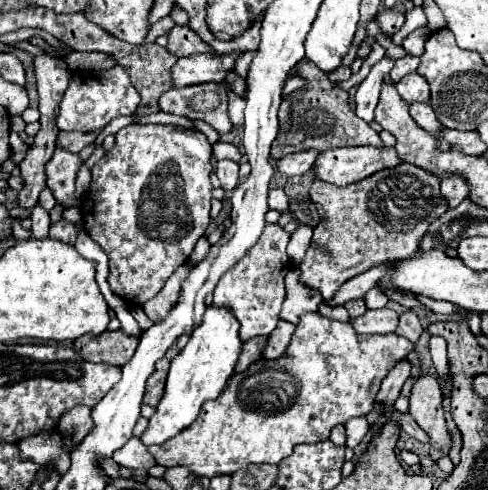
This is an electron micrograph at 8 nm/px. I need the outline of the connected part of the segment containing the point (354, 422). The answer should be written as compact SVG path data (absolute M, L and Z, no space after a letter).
M357 416L357 418L351 418L345 424L345 428L347 428L347 446L355 448L355 446L359 446L363 436L369 432L369 422L365 416Z

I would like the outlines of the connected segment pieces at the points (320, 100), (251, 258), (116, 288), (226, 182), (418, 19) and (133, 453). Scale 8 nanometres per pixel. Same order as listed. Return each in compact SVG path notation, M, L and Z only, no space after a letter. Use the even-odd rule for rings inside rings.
M299 64L297 66L299 74L309 78L309 84L293 92L293 130L289 134L277 134L273 146L271 146L271 158L279 160L291 152L303 152L303 150L317 150L325 152L329 148L341 148L341 146L383 146L379 134L365 122L361 120L351 108L349 108L349 96L345 90L335 86L325 72L321 72L313 64ZM329 92L339 92L331 94Z
M267 224L261 238L255 246L247 250L247 254L231 266L219 280L213 292L213 304L225 304L233 310L237 320L241 322L241 340L249 340L253 336L267 336L275 330L281 304L285 300L283 278L289 270L289 258L285 248L289 244L289 234L279 224Z
M129 124L115 136L115 148L91 170L93 180L81 212L85 232L109 256L111 290L129 304L145 304L205 234L211 208L211 144L195 128L165 124Z
M219 160L215 174L225 192L235 190L235 186L239 184L239 164L233 160Z
M415 7L405 14L405 22L398 32L392 37L392 41L396 45L402 45L403 40L417 28L427 24L427 18L422 7Z
M135 436L129 438L119 450L115 450L113 460L119 466L127 466L131 470L143 470L143 472L147 472L151 466L155 466L155 460L147 452L147 446Z

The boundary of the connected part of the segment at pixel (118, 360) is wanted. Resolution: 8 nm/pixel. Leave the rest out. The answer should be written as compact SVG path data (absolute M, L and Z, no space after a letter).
M123 330L103 334L85 334L73 342L73 350L87 362L107 362L123 366L135 352L139 338L127 336Z

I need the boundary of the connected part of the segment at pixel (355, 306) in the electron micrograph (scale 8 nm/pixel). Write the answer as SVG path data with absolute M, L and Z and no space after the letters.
M363 298L345 302L345 308L347 308L347 312L349 312L351 318L357 318L357 316L361 316L361 314L367 312L367 306L365 306L365 300L363 300Z

